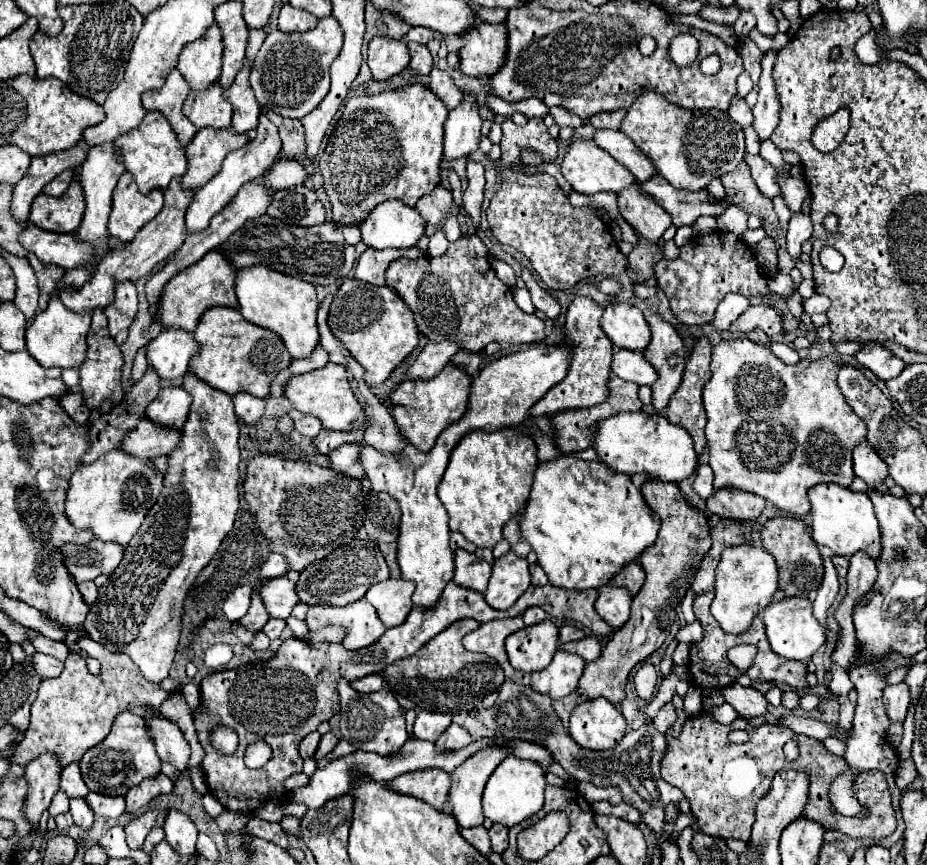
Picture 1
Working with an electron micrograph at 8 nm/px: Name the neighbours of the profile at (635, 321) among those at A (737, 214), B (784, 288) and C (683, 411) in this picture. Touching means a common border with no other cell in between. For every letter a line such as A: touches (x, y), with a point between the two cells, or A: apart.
A: apart
B: apart
C: apart

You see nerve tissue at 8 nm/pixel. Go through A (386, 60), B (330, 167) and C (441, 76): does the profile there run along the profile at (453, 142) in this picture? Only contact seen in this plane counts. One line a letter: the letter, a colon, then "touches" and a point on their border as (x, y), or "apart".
A: apart
B: touches (443, 135)
C: touches (459, 103)

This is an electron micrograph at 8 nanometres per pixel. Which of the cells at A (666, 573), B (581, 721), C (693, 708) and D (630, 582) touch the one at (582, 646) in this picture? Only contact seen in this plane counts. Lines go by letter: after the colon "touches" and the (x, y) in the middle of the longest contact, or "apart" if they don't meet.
A: touches (598, 656)
B: apart
C: apart
D: apart

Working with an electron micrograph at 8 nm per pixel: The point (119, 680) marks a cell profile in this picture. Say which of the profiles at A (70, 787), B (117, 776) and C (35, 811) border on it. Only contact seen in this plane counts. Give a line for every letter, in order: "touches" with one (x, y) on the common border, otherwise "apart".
A: touches (70, 764)
B: touches (105, 737)
C: touches (43, 755)

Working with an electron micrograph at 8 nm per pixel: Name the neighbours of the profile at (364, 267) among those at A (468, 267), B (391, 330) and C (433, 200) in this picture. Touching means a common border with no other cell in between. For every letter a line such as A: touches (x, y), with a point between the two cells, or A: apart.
A: touches (394, 260)
B: touches (368, 282)
C: apart

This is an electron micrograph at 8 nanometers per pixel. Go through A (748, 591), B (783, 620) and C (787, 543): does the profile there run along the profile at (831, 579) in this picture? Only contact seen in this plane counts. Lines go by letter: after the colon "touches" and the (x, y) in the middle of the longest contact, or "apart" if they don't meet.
A: apart
B: touches (817, 618)
C: touches (823, 571)

